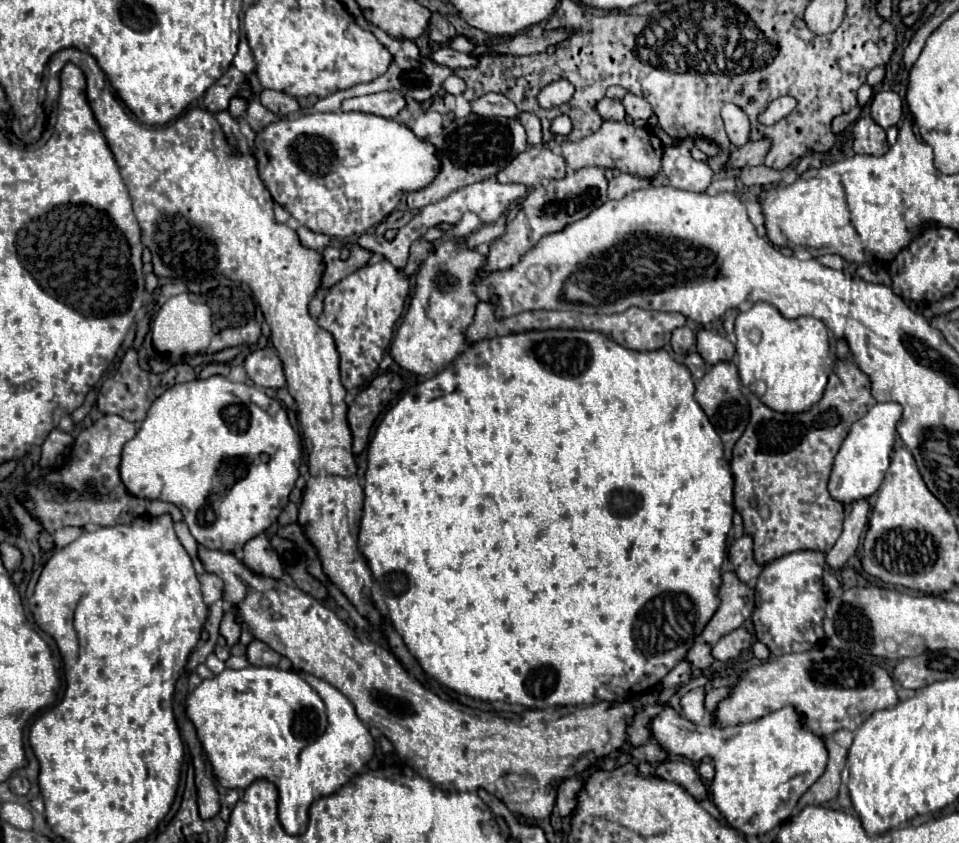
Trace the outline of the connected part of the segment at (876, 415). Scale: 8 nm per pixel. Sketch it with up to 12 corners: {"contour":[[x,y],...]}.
{"contour":[[896,402],[852,424],[828,480],[832,500],[870,498],[890,466]]}

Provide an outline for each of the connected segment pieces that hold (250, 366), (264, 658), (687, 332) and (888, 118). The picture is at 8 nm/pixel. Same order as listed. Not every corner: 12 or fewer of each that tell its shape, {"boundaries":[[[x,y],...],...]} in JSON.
{"boundaries":[[[272,346],[246,356],[248,378],[260,388],[286,384]],[[252,640],[246,658],[252,666],[276,666],[280,654]],[[688,326],[672,332],[672,350],[686,356],[696,336]],[[878,92],[870,116],[888,130],[902,118],[896,92]]]}

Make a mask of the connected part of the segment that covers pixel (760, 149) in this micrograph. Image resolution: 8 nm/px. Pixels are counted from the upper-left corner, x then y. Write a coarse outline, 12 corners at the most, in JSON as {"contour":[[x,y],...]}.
{"contour":[[768,138],[734,148],[728,170],[760,166],[770,150]]}

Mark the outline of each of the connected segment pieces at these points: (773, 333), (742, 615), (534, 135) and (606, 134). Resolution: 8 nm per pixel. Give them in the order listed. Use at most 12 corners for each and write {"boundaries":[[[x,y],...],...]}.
{"boundaries":[[[768,302],[736,318],[742,384],[806,412],[834,365],[826,326]],[[734,572],[722,574],[720,606],[702,630],[714,646],[740,628],[754,608],[754,592]],[[520,112],[518,122],[528,134],[530,146],[542,146],[538,116]],[[606,120],[560,148],[570,170],[616,166],[642,178],[660,170],[650,128]]]}

